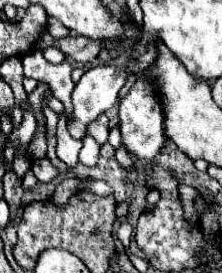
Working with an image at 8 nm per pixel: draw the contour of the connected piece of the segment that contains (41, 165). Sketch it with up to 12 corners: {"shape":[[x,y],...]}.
{"shape":[[48,157],[34,160],[32,169],[38,180],[51,182],[58,169]]}

